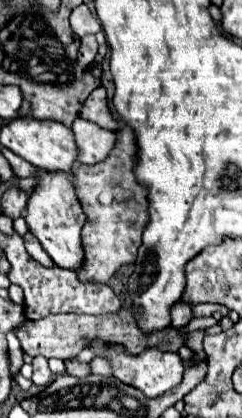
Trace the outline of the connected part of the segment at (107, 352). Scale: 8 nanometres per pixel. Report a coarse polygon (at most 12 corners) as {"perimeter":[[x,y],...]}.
{"perimeter":[[87,342],[111,362],[117,380],[149,398],[179,386],[185,372],[175,352],[117,352]]}

